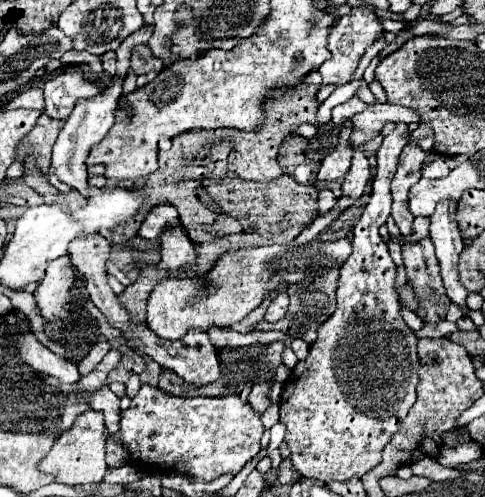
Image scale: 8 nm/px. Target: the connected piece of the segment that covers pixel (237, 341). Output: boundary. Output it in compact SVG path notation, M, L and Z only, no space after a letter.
M210 329L208 331L210 341L214 347L246 347L250 343L262 343L268 345L272 341L282 341L284 345L288 345L288 337L278 333L278 331L252 331L252 333L238 333L232 329Z

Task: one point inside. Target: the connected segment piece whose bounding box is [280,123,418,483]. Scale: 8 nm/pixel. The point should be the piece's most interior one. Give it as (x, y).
(341, 405)

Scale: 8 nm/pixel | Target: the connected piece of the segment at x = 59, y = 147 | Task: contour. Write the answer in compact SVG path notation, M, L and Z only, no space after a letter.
M122 83L112 85L110 89L106 89L104 93L92 97L92 99L80 99L72 111L72 115L66 119L56 143L54 143L54 151L52 151L52 163L50 167L54 169L54 175L58 181L78 189L84 197L88 195L86 185L88 185L88 171L86 171L86 157L92 149L92 145L100 143L104 139L104 135L110 131L110 127L114 125L114 111L118 107L118 97L122 93Z

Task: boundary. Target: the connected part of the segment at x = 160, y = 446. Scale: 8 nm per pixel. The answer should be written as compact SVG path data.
M142 385L132 405L120 413L120 429L112 439L126 447L130 453L130 463L150 463L162 469L174 469L188 477L214 481L220 475L238 475L242 467L260 451L262 437L260 413L256 413L250 403L242 401L240 395L222 397L176 397L160 391L152 385Z

